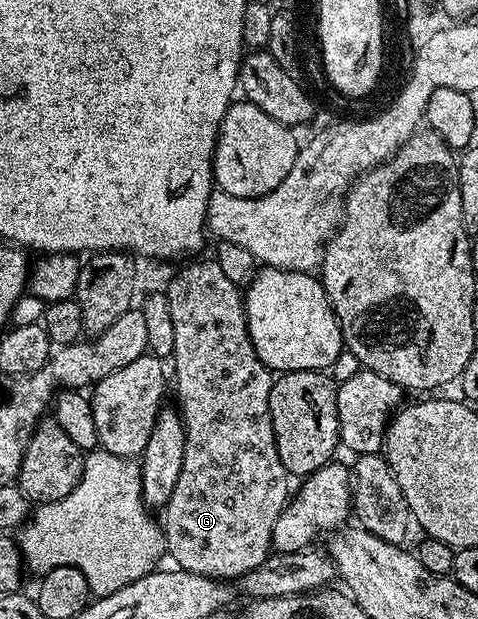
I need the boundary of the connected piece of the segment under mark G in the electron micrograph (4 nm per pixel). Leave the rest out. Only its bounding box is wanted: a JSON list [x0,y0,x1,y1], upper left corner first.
[163,259,291,581]

